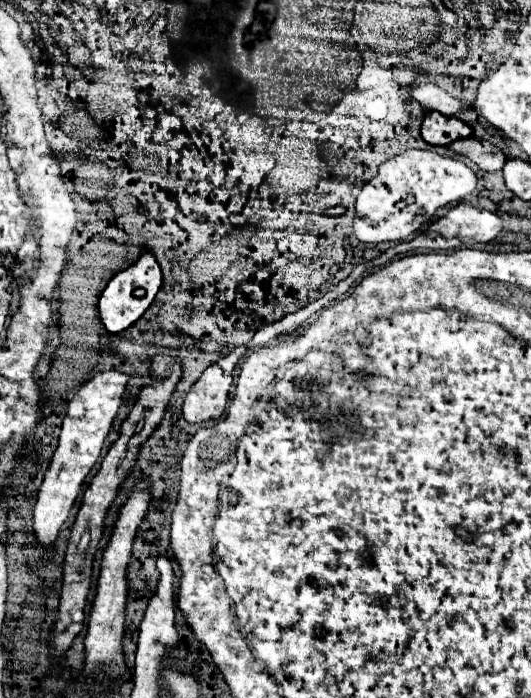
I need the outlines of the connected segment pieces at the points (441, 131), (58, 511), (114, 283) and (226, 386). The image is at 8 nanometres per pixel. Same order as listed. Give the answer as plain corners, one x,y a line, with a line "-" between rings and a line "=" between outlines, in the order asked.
426,112
422,122
422,138
432,146
448,146
458,138
470,138
472,128
458,118
442,116
440,112
=
116,370
100,372
100,374
94,374
70,400
68,412
62,422
60,444
44,474
44,482
40,486
38,500
34,506
34,530
36,530
38,542
46,542
46,544
54,542
60,526
66,522
70,508
74,506
74,500
82,488
84,478
88,476
88,472
100,458
104,440
122,404
126,382
128,382
128,376
122,372
116,372
=
144,252
136,264
118,272
108,282
108,286
104,288
104,292
98,300
98,312
100,312
100,320
102,320
102,326
106,328
106,332
120,334
122,330
130,328
146,312
146,308
152,304
160,286
162,286
162,272
160,272
156,258
150,252
=
230,352
222,360
208,366
200,380
190,388
182,408
182,414
190,424
218,420
222,416
228,402
232,370
236,368
236,360
238,354

